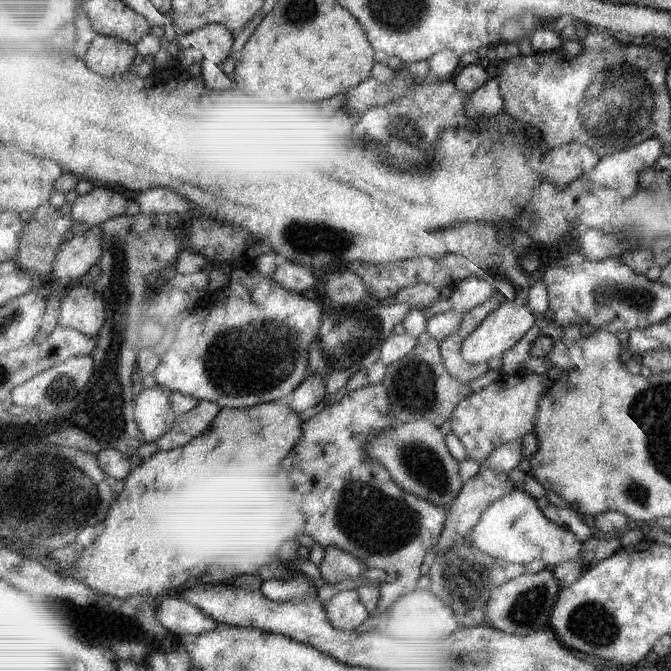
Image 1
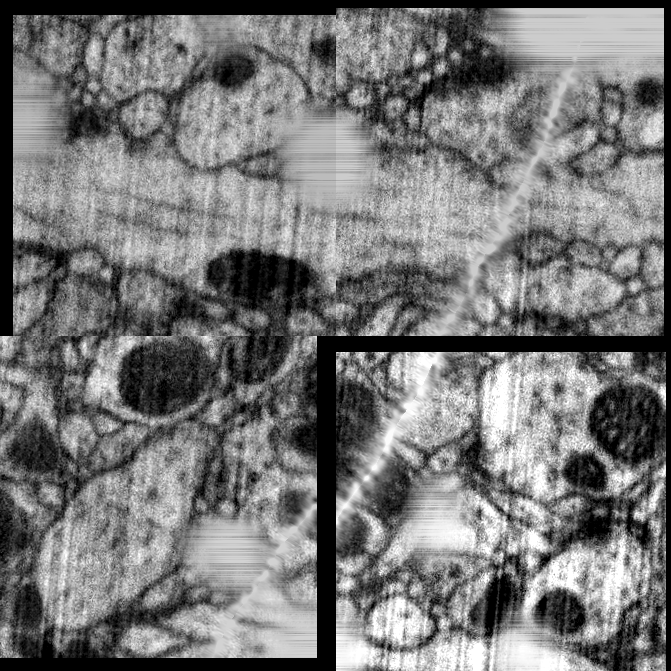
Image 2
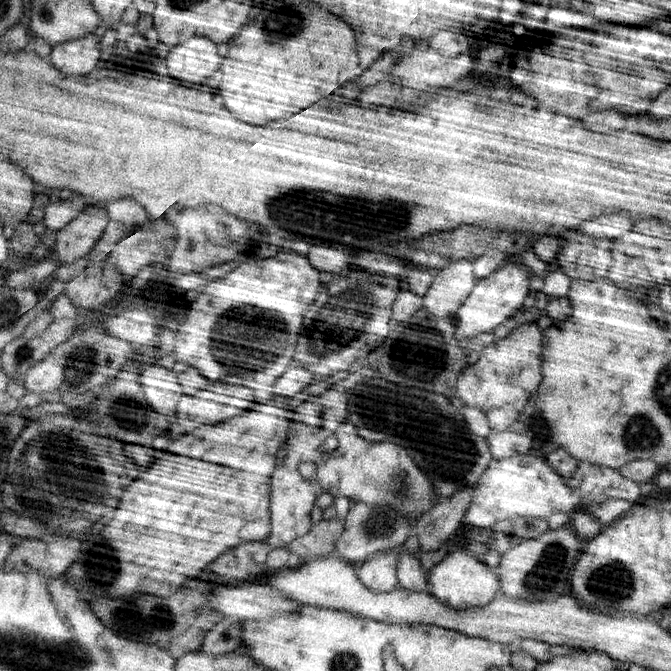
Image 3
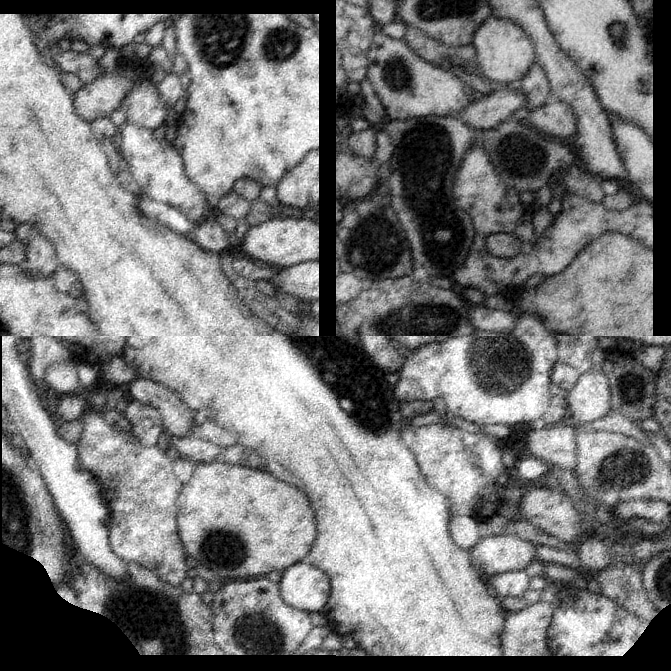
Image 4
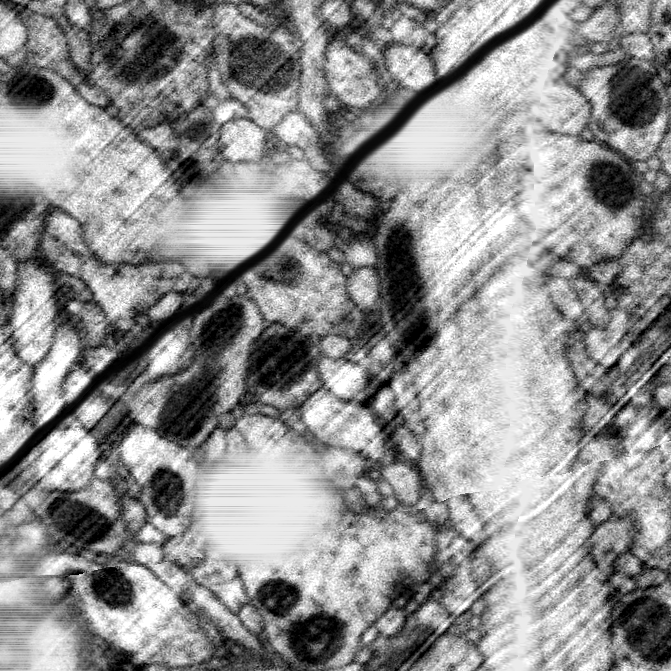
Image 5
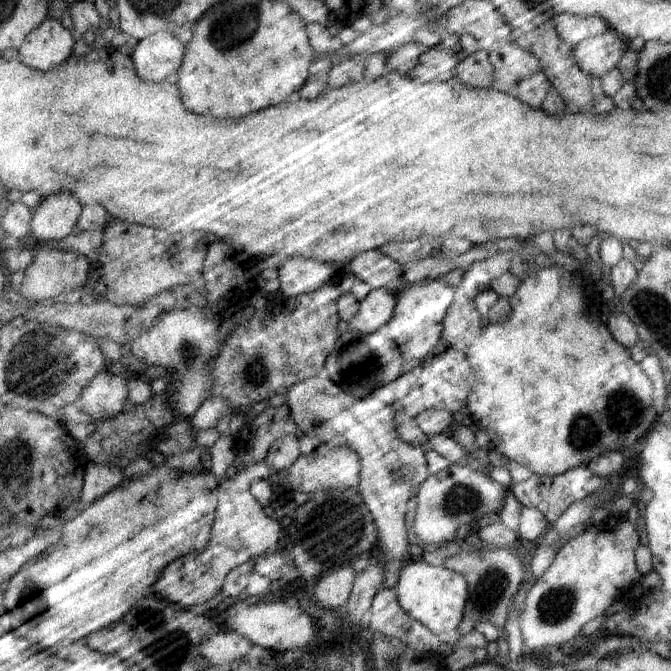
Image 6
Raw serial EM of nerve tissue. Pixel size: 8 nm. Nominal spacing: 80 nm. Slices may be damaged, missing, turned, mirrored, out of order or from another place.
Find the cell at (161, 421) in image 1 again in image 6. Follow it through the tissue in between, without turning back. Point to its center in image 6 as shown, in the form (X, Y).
(105, 398)

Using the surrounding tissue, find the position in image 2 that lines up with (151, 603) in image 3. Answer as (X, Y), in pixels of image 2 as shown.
(74, 646)

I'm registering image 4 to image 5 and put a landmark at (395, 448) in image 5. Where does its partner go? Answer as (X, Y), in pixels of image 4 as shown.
(245, 257)

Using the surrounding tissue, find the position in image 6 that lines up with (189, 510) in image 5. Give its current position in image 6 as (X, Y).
(491, 478)

